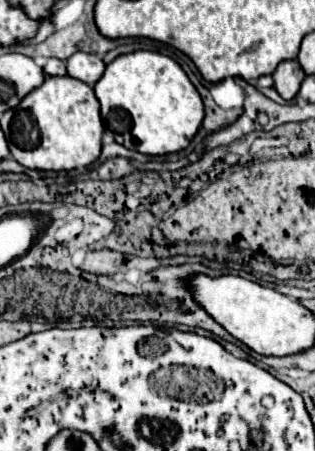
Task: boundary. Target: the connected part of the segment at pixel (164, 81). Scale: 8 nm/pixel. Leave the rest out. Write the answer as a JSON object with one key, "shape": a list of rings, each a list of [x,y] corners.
{"shape":[[[133,51],[113,59],[107,65],[103,77],[95,83],[95,95],[101,103],[101,117],[105,127],[113,131],[115,141],[145,155],[165,155],[185,149],[203,121],[203,101],[187,73],[177,61],[155,51]]]}

